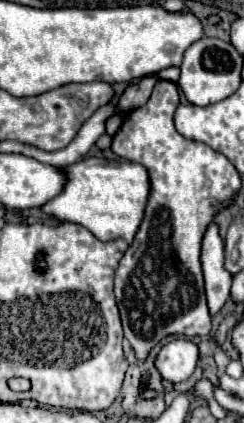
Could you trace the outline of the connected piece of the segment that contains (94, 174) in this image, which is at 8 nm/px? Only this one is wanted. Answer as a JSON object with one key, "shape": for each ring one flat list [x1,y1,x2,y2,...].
{"shape":[[89,157,77,161,70,168,64,168,62,174,66,176,62,192,46,202,40,210,62,222,74,222,88,228,102,242,124,238,130,244,138,224,142,222,142,208,146,206,146,196,150,192,146,168,130,161]]}

